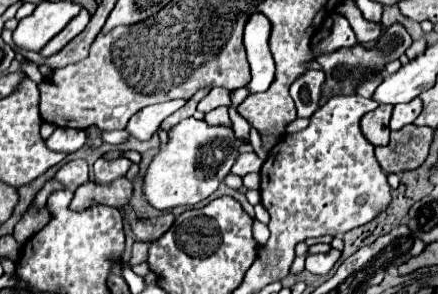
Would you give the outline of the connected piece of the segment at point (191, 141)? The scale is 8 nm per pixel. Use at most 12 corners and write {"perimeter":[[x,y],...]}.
{"perimeter":[[187,117],[145,173],[157,209],[207,199],[243,139]]}

